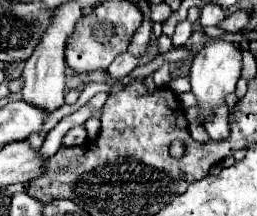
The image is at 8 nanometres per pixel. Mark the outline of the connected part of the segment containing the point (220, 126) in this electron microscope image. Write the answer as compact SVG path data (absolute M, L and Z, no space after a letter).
M222 105L218 107L214 119L210 119L208 123L204 123L204 129L208 131L208 135L214 139L214 141L222 141L230 135L230 123L228 123L228 107Z

